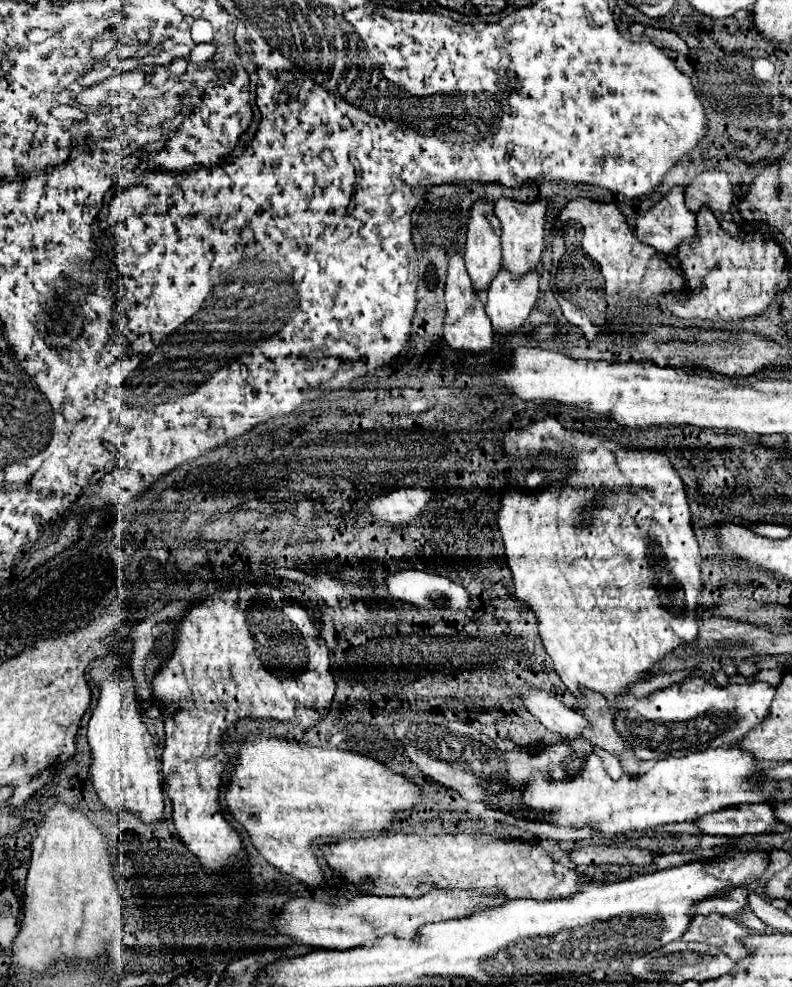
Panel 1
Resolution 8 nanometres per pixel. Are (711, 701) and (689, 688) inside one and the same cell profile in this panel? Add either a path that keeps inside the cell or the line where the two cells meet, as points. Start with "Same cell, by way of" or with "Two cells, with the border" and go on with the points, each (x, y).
Same cell, by way of (684, 693)

